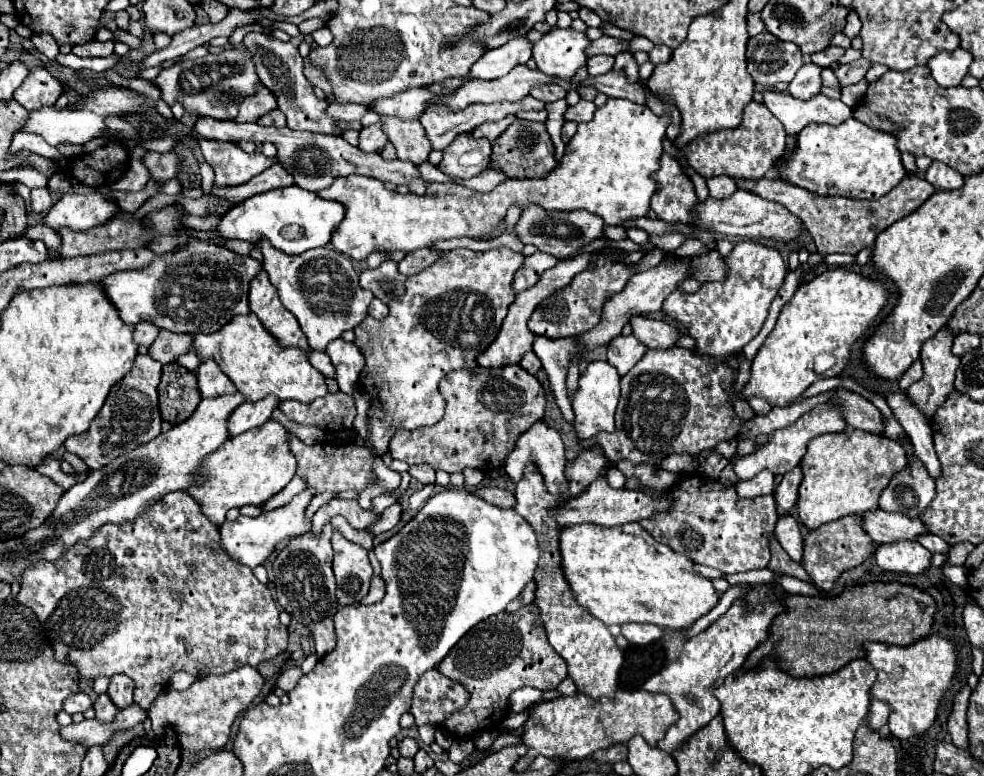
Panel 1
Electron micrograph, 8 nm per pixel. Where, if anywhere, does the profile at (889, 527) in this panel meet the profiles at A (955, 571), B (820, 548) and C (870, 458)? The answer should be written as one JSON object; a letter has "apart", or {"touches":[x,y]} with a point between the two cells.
{"A":"apart","B":{"touches":[866,531]},"C":{"touches":[869,510]}}

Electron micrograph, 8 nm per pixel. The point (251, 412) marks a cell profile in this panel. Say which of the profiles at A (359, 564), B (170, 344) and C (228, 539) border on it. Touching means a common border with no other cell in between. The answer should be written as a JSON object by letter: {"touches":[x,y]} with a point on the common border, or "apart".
{"A":"apart","B":"apart","C":"apart"}

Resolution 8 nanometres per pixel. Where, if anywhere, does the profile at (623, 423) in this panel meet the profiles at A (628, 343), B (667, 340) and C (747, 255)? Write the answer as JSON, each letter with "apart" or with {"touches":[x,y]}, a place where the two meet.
{"A":{"touches":[635,364]},"B":{"touches":[662,348]},"C":{"touches":[708,356]}}

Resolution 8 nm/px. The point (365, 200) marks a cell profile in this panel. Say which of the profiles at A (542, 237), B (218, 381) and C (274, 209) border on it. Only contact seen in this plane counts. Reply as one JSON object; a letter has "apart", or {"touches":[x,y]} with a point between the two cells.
{"A":{"touches":[565,210]},"B":"apart","C":{"touches":[342,217]}}

